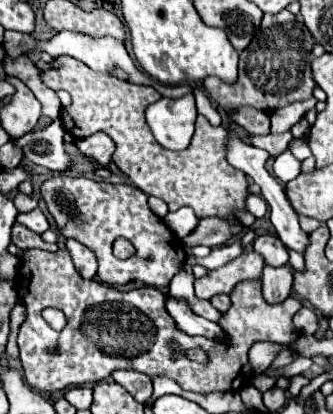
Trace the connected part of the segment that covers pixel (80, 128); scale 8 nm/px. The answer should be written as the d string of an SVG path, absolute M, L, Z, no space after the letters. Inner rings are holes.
M57 57L51 63L37 63L41 79L51 89L65 89L71 95L71 105L63 107L61 123L75 139L89 137L97 131L107 133L115 141L115 153L111 161L131 179L131 183L145 195L163 199L169 211L191 207L199 219L219 215L223 219L235 219L235 209L245 211L247 175L227 163L225 153L225 129L213 127L205 117L197 117L197 129L191 145L185 151L169 151L161 147L151 135L145 109L159 101L161 95L149 85L129 85L115 77L97 73L85 63L71 57Z

